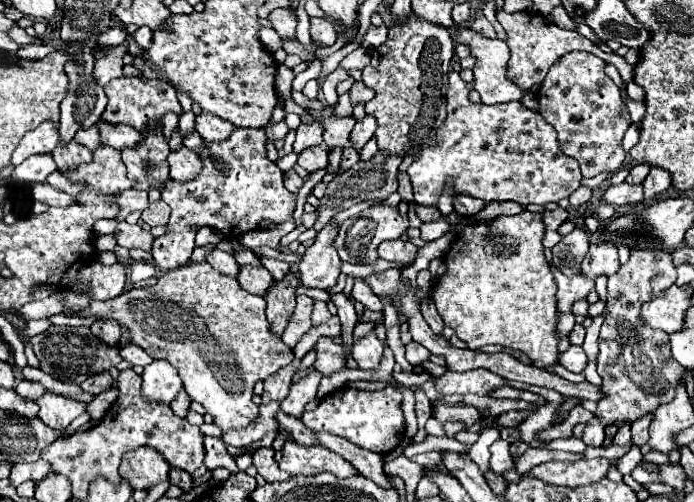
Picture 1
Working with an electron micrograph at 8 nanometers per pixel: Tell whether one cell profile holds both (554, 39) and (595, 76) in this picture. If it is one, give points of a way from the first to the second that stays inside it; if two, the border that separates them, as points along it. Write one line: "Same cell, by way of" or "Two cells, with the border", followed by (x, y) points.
Two cells, with the border (539, 86), (547, 76), (551, 65), (556, 63), (565, 53), (586, 51)

